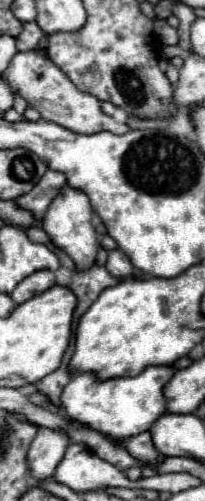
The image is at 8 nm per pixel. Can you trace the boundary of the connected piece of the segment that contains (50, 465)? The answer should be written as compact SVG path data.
M38 428L38 434L32 440L28 456L26 456L28 474L36 482L50 478L54 474L58 462L62 460L68 444L70 444L70 440L66 438L66 434L56 432L56 430Z

